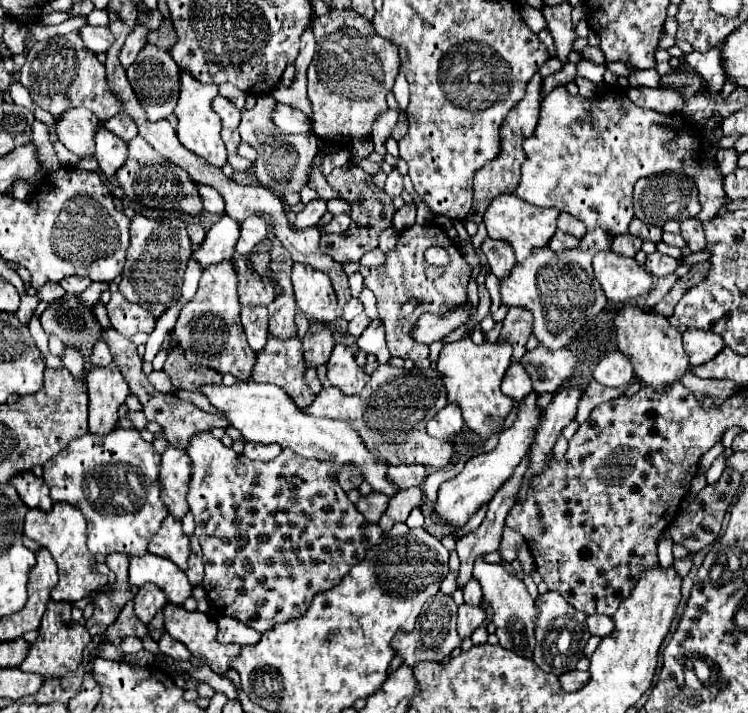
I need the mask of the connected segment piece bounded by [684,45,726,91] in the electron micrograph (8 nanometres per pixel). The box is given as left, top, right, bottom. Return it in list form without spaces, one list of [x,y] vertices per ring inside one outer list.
[[[722,45],[712,47],[712,51],[708,51],[708,53],[706,51],[704,53],[692,51],[692,53],[684,55],[684,61],[708,81],[710,91],[720,91],[726,81],[726,69],[722,65],[720,49],[722,49]]]

